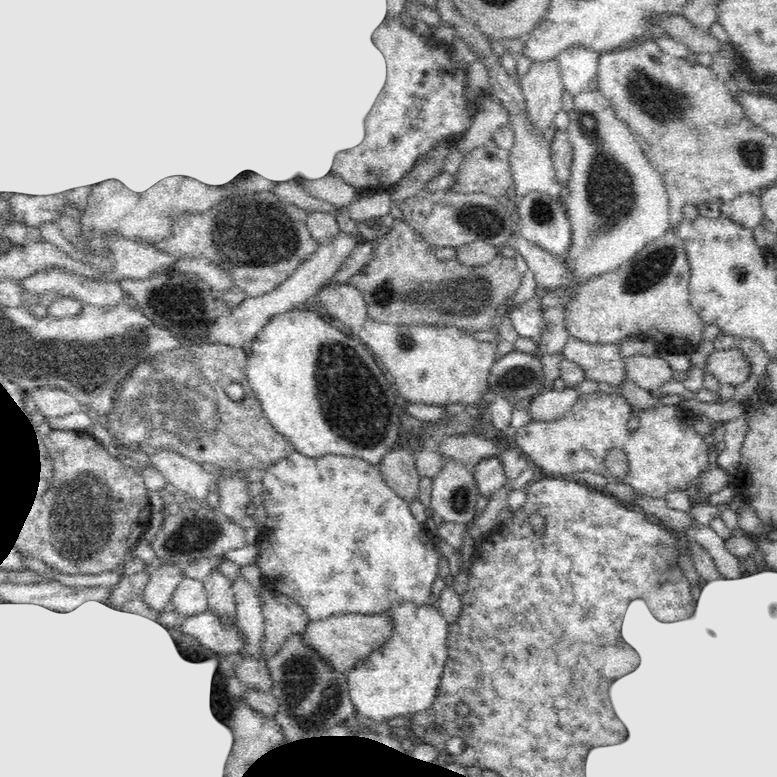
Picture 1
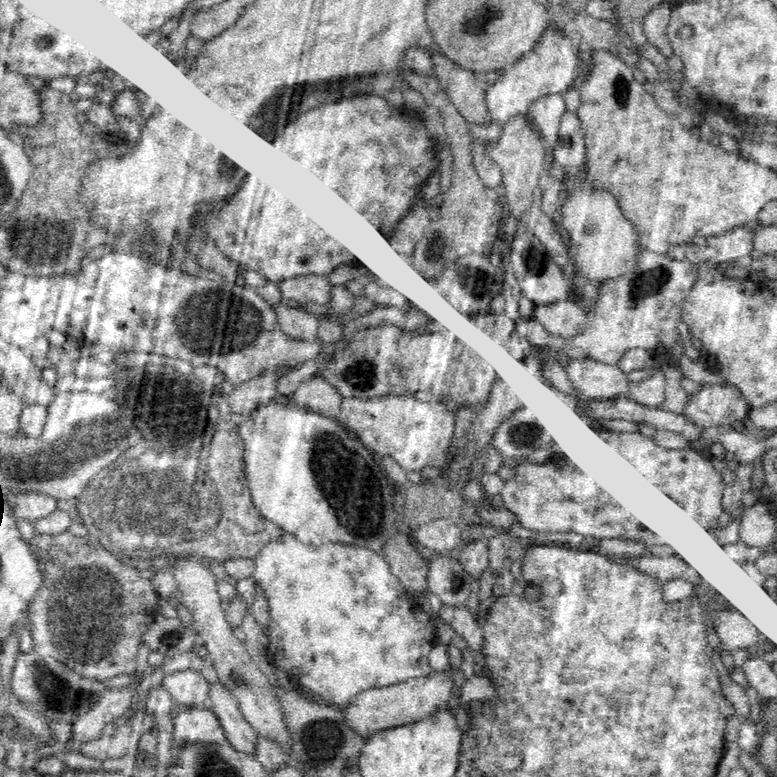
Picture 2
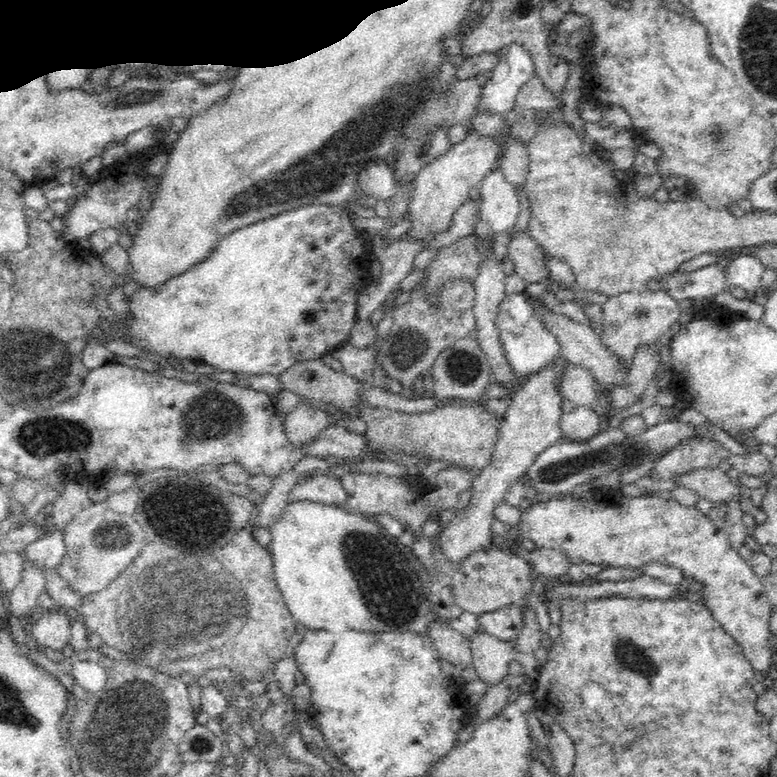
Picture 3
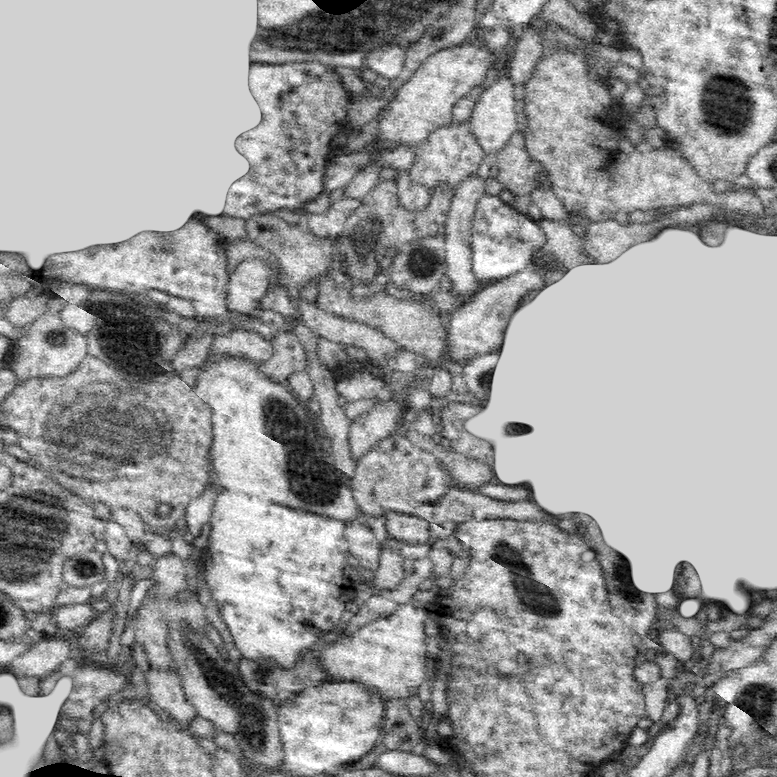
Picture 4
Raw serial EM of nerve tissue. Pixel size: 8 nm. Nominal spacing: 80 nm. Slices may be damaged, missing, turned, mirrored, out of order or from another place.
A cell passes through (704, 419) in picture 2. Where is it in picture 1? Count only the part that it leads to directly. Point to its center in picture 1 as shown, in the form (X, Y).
(730, 368)

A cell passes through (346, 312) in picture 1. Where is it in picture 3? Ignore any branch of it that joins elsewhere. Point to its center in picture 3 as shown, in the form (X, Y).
(324, 487)

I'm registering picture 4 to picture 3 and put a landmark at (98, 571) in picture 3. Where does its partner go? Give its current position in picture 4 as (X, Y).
(34, 372)

